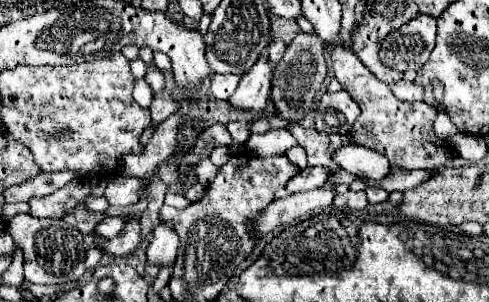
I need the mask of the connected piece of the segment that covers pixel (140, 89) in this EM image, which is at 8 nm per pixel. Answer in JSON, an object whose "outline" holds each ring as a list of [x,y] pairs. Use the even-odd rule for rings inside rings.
{"outline":[[[141,79],[141,81],[137,81],[137,83],[135,83],[133,97],[135,97],[135,101],[137,101],[141,107],[149,109],[151,99],[153,99],[153,93],[151,93],[151,87],[147,85],[147,81],[145,81],[145,79]]]}

